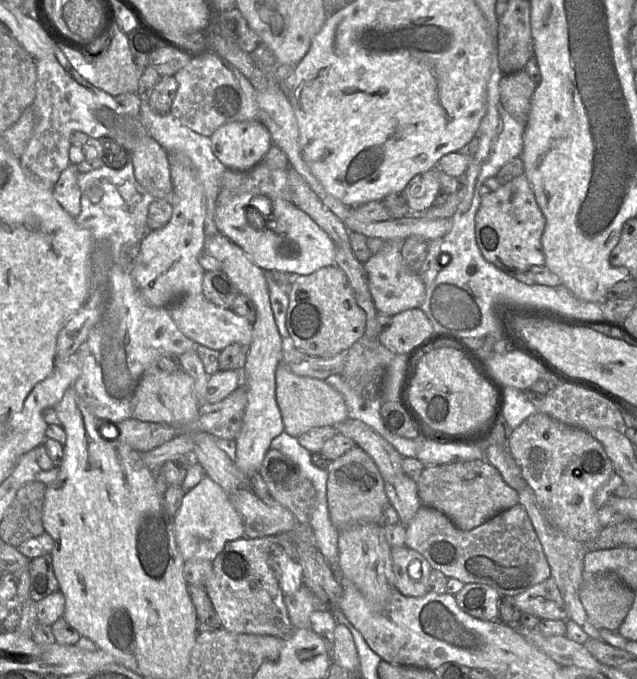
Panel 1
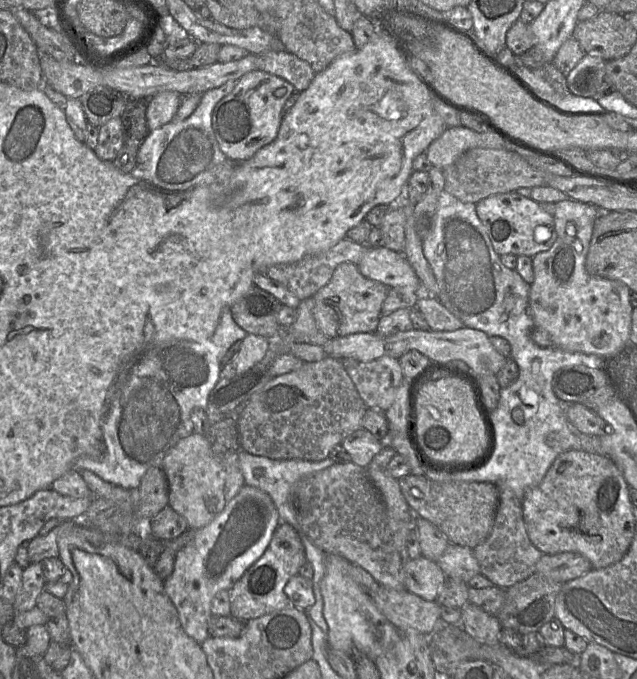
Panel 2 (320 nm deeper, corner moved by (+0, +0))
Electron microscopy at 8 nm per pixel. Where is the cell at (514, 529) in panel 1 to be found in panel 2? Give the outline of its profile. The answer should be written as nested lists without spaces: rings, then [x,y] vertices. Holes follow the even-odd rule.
[[[498,485],[499,503],[492,531],[488,538],[475,548],[473,554],[478,561],[480,574],[494,586],[506,589],[535,573],[542,553],[529,539],[523,518],[522,501],[506,485]]]

